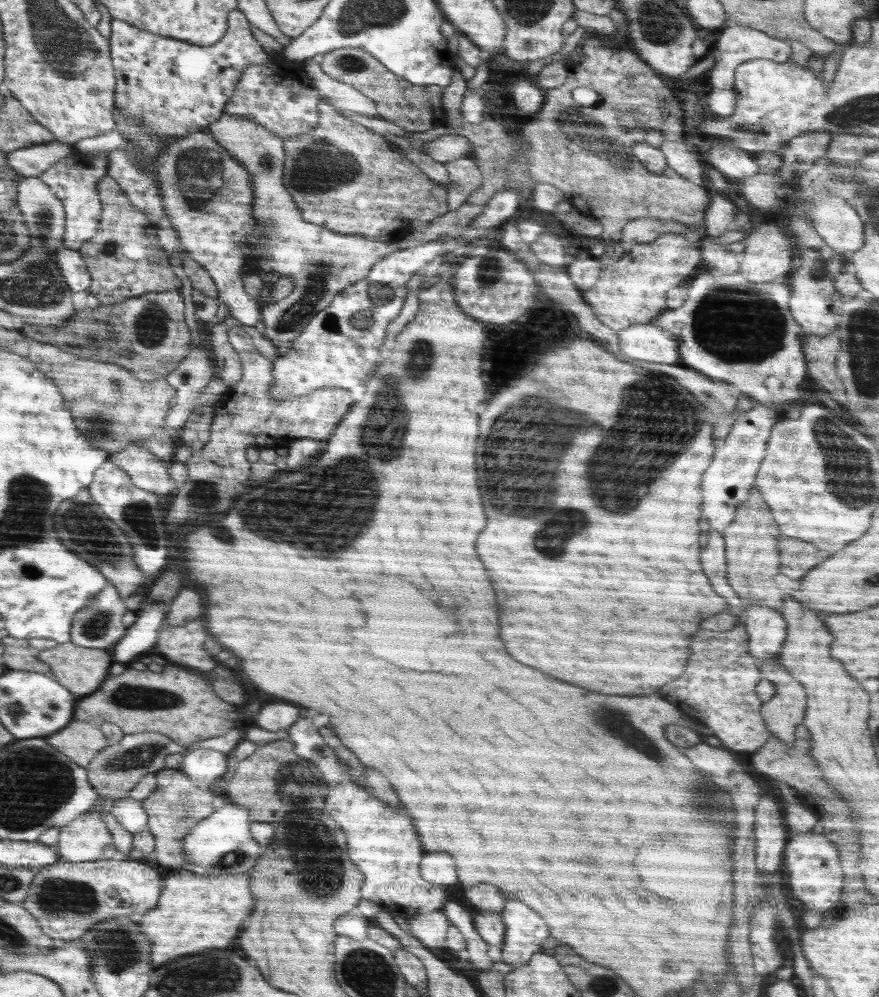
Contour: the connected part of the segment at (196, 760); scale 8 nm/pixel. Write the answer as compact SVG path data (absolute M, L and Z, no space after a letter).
M195 749L186 752L179 770L200 788L207 789L208 784L212 784L218 776L229 776L232 765L226 753L212 749Z

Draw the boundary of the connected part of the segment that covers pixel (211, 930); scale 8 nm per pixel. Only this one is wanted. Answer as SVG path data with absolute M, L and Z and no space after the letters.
M186 869L172 871L165 878L156 906L147 910L148 914L129 916L130 920L139 924L140 930L152 946L152 967L158 969L174 958L199 953L208 948L226 948L232 938L240 934L244 919L252 912L255 898L249 888L248 872L226 876L200 876Z

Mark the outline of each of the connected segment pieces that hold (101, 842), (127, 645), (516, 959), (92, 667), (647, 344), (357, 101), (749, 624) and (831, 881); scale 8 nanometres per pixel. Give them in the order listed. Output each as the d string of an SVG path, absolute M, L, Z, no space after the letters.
M89 810L61 827L58 842L59 860L88 862L100 859L121 859L111 831L99 812Z
M152 604L152 606L150 606L150 608L146 608L146 610L142 608L136 614L136 622L134 622L133 626L130 626L126 630L125 636L114 645L116 648L112 648L116 662L129 668L132 660L138 660L138 656L140 656L142 652L146 652L148 648L152 648L154 644L157 644L156 632L158 632L160 626L164 627L162 622L164 622L166 612L168 612L168 606L166 606L166 604Z
M516 898L504 902L502 920L504 920L504 926L506 926L506 934L501 946L500 962L511 964L514 969L524 967L536 952L540 952L540 946L546 942L546 938L550 934L548 926L546 926L546 922L542 920L540 914L536 914L534 910L530 910L526 904L522 904Z
M72 642L35 653L52 668L49 674L58 682L64 682L64 686L79 699L99 689L112 664L112 658L104 649L84 648Z
M652 323L629 325L618 334L620 348L628 358L645 362L676 364L680 360L678 344L671 332Z
M313 57L301 63L305 64L306 75L312 79L314 86L321 94L328 98L330 105L364 116L379 116L376 112L376 104L371 98L362 94L351 84L331 79L328 74L321 70L319 58Z
M747 605L745 629L749 634L748 650L758 663L774 659L778 660L778 652L786 641L787 622L780 612L760 606Z
M802 834L786 843L783 852L786 883L790 884L790 890L799 902L799 906L811 910L816 914L822 914L830 908L834 908L842 894L842 866L838 860L838 850L832 842L828 842L822 834Z

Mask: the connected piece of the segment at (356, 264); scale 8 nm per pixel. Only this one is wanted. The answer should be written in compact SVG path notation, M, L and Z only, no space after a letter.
M226 113L208 126L208 129L216 142L249 170L255 194L253 212L256 220L264 228L276 228L264 238L266 246L262 246L262 254L258 258L262 262L256 264L256 272L266 283L275 284L279 278L288 277L292 279L294 289L289 296L277 303L262 306L260 314L265 324L263 334L269 337L275 347L288 348L310 319L328 308L336 294L366 278L376 262L396 252L398 248L396 244L368 240L362 236L342 236L322 226L304 222L282 180L285 163L283 142L270 130L257 122L231 117Z

